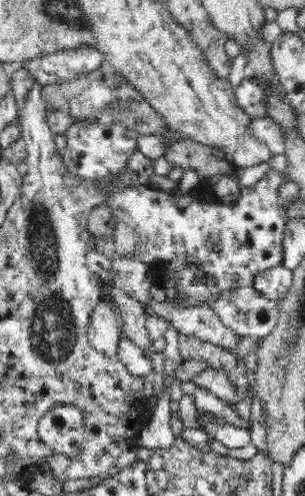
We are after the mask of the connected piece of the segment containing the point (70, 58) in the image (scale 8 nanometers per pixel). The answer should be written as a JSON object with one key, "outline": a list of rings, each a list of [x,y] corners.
{"outline":[[[77,44],[73,48],[65,48],[40,57],[27,58],[23,68],[31,78],[41,84],[49,84],[53,80],[71,80],[79,74],[95,70],[103,60],[103,53],[95,46]]]}

